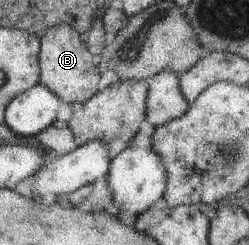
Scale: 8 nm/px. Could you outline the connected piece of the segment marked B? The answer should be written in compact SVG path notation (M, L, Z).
M67 23L55 25L40 37L42 49L40 50L41 84L69 106L73 103L90 101L99 92L101 72L97 57L90 51L89 46L81 42L79 32Z

